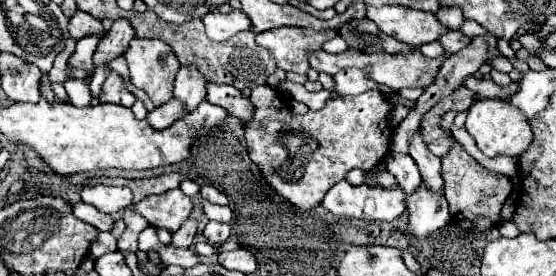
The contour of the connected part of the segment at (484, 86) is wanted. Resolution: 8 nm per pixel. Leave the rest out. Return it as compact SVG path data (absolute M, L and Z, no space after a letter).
M468 76L468 78L464 80L464 86L470 88L472 92L476 92L476 94L482 96L482 98L496 98L496 96L504 98L504 96L512 96L514 92L518 92L518 82L512 82L510 86L500 88L500 86L494 84L492 80L478 80L476 76Z

